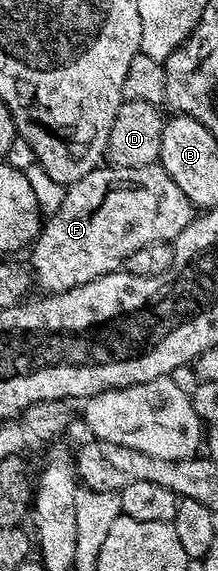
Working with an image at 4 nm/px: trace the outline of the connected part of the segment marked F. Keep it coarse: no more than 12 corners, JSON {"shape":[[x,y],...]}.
{"shape":[[160,163],[66,186],[29,246],[49,295],[174,242],[196,206]]}

